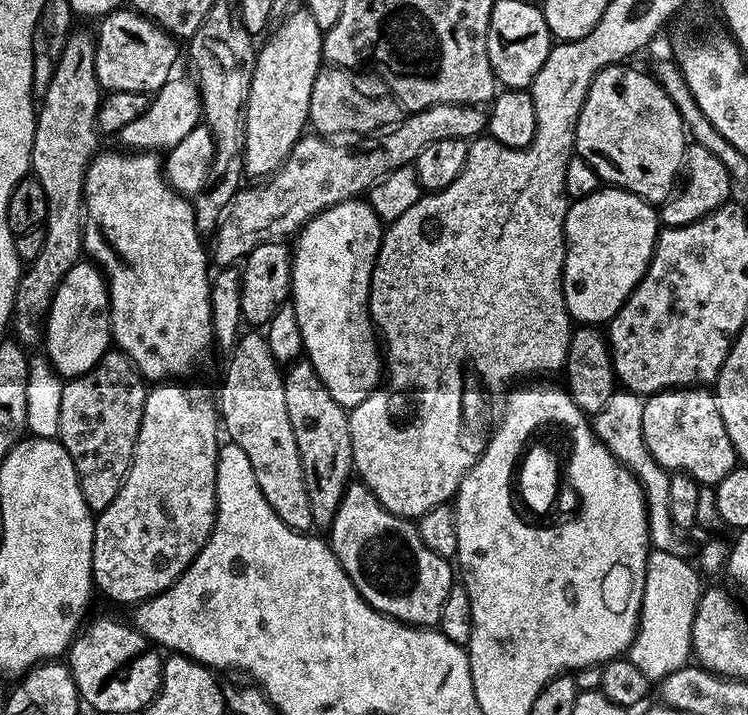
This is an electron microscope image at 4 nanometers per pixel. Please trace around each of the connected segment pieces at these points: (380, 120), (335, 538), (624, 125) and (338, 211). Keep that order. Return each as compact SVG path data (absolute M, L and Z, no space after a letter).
M328 66L317 72L316 81L310 94L310 106L308 107L308 119L311 127L319 135L325 138L340 138L343 132L360 132L359 134L372 134L382 126L395 124L401 119L402 112L395 99L382 95L377 100L371 100L366 94L358 94L358 83L355 79L351 80L349 73L339 66Z
M352 482L330 524L331 550L369 606L402 624L417 628L439 625L436 623L443 618L452 592L454 568L422 542L420 529L411 519L395 516L380 505L364 483Z
M626 64L608 65L596 73L576 120L574 150L605 185L624 189L653 206L664 203L672 194L666 180L681 169L687 145L688 132L682 115L653 75L628 68Z
M357 198L330 206L312 217L294 237L292 253L292 290L290 303L298 318L304 343L303 355L314 366L318 378L330 390L334 402L351 410L377 388L382 380L382 352L368 314L368 286L380 249L382 221L368 202Z

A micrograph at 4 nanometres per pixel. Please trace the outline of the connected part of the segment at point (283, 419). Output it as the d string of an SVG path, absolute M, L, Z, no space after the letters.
M260 330L245 331L227 360L220 400L218 396L223 431L225 428L227 439L242 446L246 458L250 458L254 478L258 478L258 490L270 502L270 510L296 532L311 533L314 517L306 494L306 478L302 478L302 458L298 458L298 442L294 442L290 414L286 414L282 368L270 354L267 335Z

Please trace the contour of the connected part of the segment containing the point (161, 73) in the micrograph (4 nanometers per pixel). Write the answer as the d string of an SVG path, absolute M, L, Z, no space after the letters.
M119 8L99 21L95 37L95 76L106 92L130 91L155 94L171 79L177 48L168 44L166 33L155 21L132 8Z

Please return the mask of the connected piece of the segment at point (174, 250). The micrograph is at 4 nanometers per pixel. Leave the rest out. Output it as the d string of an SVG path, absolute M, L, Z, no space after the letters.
M101 151L94 156L84 176L84 246L83 251L88 252L93 261L98 265L108 282L108 313L112 319L112 339L115 347L132 360L137 372L148 382L172 382L177 378L184 378L187 372L192 372L208 356L208 351L213 351L212 339L212 314L210 312L210 271L209 261L206 259L206 248L200 245L201 233L196 231L195 207L183 195L172 190L162 171L162 160L159 155L151 152L137 152L125 154L123 151Z

